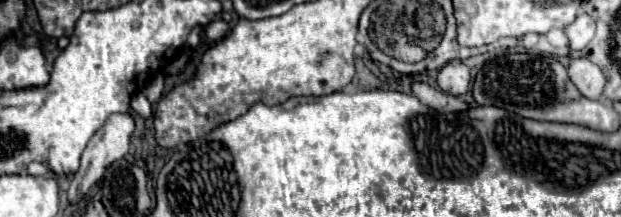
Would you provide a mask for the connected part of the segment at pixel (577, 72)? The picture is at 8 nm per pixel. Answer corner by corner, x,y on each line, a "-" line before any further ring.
572,57
568,65
568,77
574,81
578,91
588,97
588,99
602,99
602,89
604,89
604,73
588,61
586,57

